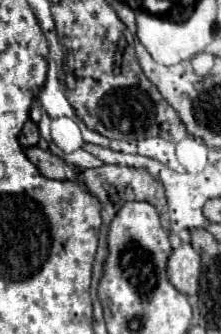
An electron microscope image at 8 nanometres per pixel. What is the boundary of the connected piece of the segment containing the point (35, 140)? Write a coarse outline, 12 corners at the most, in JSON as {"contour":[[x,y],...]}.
{"contour":[[27,120],[19,144],[31,148],[39,144],[39,130],[33,120]]}

